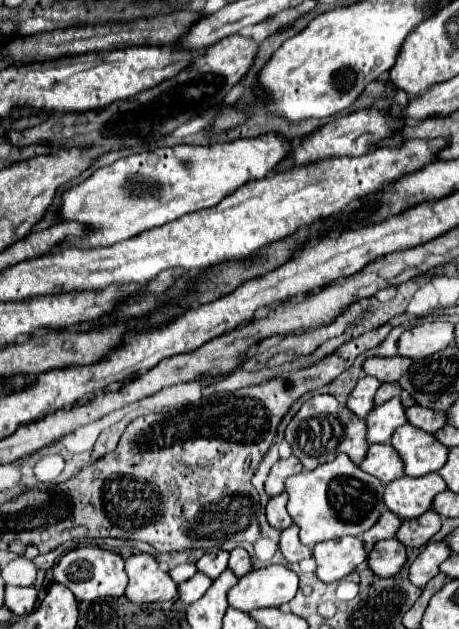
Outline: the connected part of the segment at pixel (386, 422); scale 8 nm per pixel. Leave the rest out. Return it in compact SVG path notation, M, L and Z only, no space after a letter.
M392 398L382 406L376 406L368 416L366 416L366 424L368 424L368 442L376 444L376 442L390 442L394 430L402 424L406 424L406 414L404 414L404 406L400 402L400 398Z

